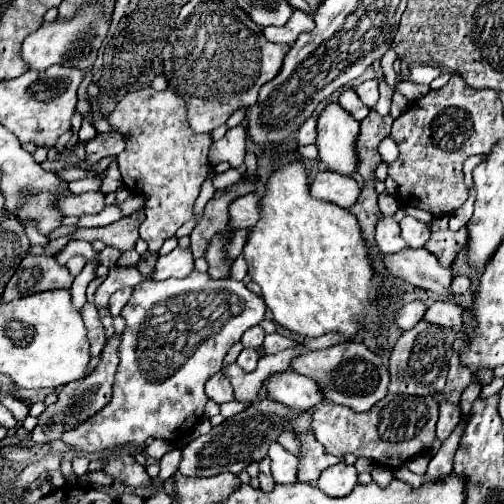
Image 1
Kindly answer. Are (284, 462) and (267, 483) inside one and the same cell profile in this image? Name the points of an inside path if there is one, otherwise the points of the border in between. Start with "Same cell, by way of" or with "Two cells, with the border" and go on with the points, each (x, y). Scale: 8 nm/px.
Two cells, with the border (267, 456), (271, 459), (271, 474), (274, 478), (274, 481), (277, 484)

